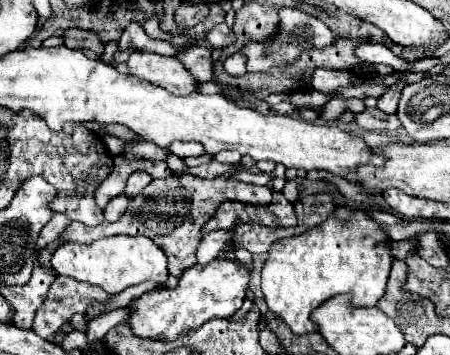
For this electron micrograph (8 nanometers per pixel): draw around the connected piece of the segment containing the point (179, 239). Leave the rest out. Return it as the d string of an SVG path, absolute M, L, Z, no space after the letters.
M185 174L181 178L169 176L165 180L153 180L139 196L135 196L135 212L127 210L117 222L103 222L95 228L89 228L79 222L71 222L61 238L63 242L81 242L81 244L91 244L93 240L105 238L105 236L117 236L117 234L143 234L151 238L165 254L167 254L167 270L173 276L181 276L181 272L193 264L195 260L195 250L197 244L201 242L201 226L217 212L219 204L225 200L237 200L237 202L247 202L255 206L265 206L271 202L271 190L267 186L255 186L255 184L245 184L233 178L199 178Z

